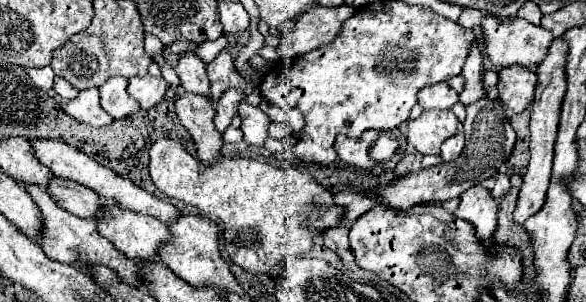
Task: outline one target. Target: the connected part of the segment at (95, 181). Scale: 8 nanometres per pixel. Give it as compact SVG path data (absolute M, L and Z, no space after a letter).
M29 138L29 144L31 144L31 148L33 148L35 158L37 158L41 164L45 164L53 174L57 174L59 178L75 180L75 182L79 182L79 184L91 188L93 192L97 192L97 196L101 196L101 198L113 198L113 202L117 202L119 206L125 206L127 210L137 210L137 212L141 212L141 214L155 216L155 218L159 218L163 224L173 222L173 218L177 218L177 214L179 214L179 210L175 210L173 204L163 202L163 200L155 198L153 194L145 192L143 188L135 186L131 180L113 174L109 168L97 164L97 162L91 160L87 154L75 150L73 146L69 146L69 144L65 144L65 142L59 142L59 140L45 140L45 138Z

